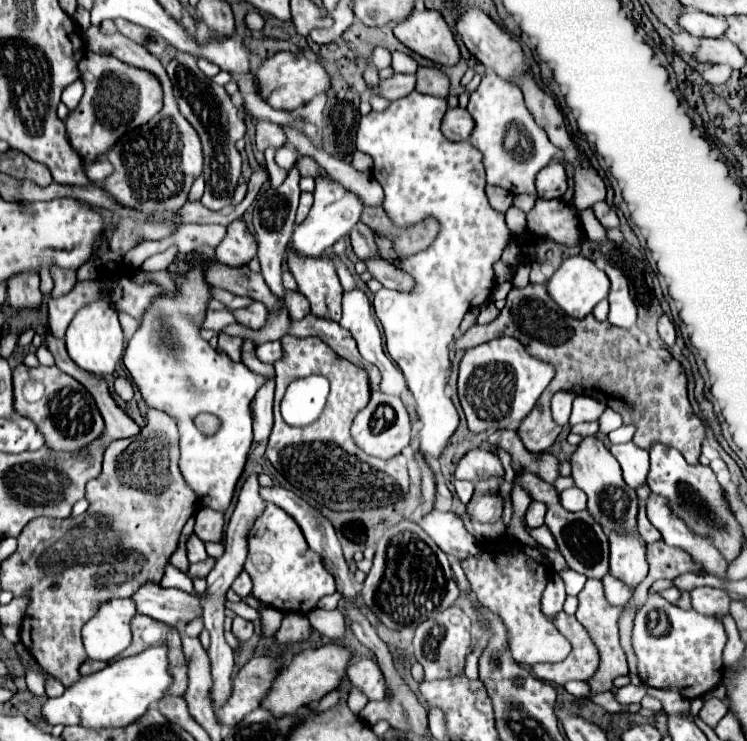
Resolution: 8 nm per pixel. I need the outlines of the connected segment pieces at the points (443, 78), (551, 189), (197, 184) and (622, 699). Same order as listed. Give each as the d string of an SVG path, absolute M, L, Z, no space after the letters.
M420 66L416 76L418 76L416 90L428 92L428 94L434 94L434 96L442 96L445 99L448 98L450 80L448 80L448 76L442 70L438 70L434 66Z
M552 162L546 168L540 170L540 174L536 176L536 190L540 190L540 198L544 200L554 200L554 198L562 198L564 192L568 190L568 170L564 164L560 162Z
M201 175L195 179L190 192L188 194L188 201L198 201L201 199L206 187L206 181Z
M628 684L628 686L624 686L624 688L620 688L620 690L616 692L616 700L618 700L618 704L622 704L622 706L640 704L640 700L642 700L644 696L646 696L644 684L640 684L640 686Z

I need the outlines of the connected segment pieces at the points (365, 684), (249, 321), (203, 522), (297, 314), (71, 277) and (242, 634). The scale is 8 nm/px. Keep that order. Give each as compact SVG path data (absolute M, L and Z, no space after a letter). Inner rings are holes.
M358 660L348 668L352 686L358 686L370 700L384 698L384 676L374 660Z
M254 302L248 308L234 310L234 316L238 322L248 326L250 330L262 330L266 326L266 320L268 320L268 308L262 302Z
M198 512L194 534L202 542L222 542L224 540L224 518L216 512Z
M288 292L286 308L288 308L290 320L302 320L310 312L310 306L308 306L306 298L300 292Z
M52 266L50 274L52 274L52 278L54 278L52 296L66 294L66 292L72 290L72 286L76 284L76 270L66 270L66 268L60 268L60 266Z
M236 616L236 618L234 618L234 624L232 624L232 632L234 632L234 636L236 636L240 642L246 642L246 640L252 636L254 626L252 626L250 620L244 620L244 618Z

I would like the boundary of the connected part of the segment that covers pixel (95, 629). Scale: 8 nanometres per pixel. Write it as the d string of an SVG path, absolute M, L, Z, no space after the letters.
M128 598L102 602L94 618L82 628L82 642L88 658L110 662L126 650L132 640L130 620L134 616L136 606L128 602Z

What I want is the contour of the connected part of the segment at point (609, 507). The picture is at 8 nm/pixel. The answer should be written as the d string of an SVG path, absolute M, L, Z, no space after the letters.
M596 436L582 438L576 452L572 454L572 478L576 486L586 492L588 510L592 516L598 518L604 530L636 532L636 514L638 514L636 492L626 486L620 464Z

